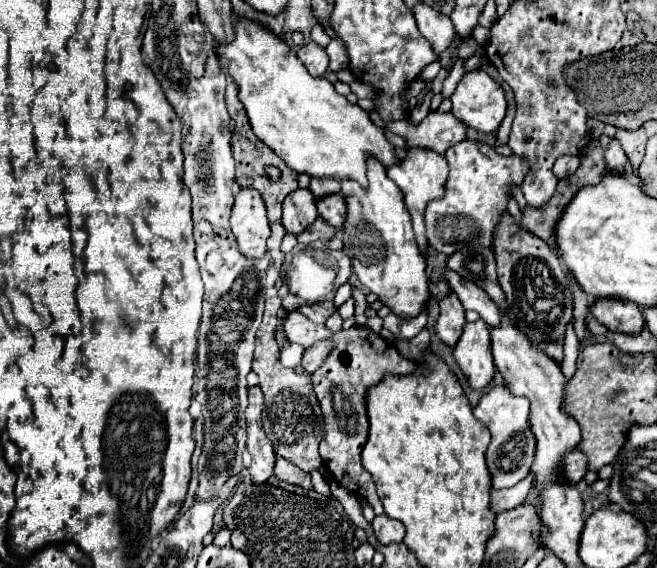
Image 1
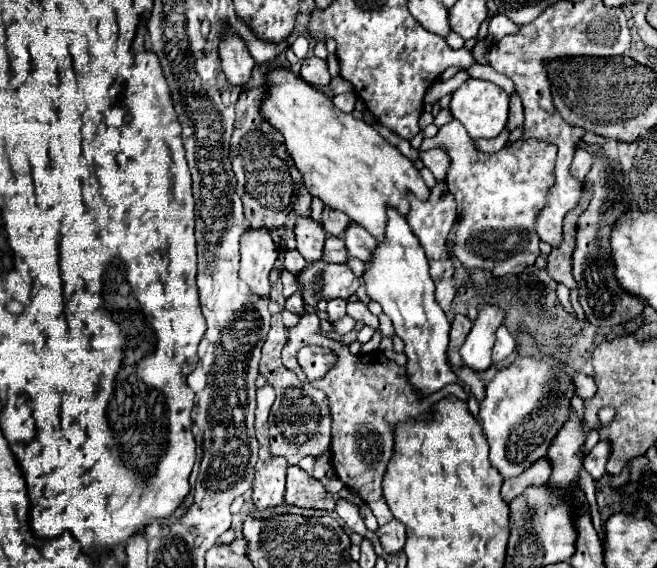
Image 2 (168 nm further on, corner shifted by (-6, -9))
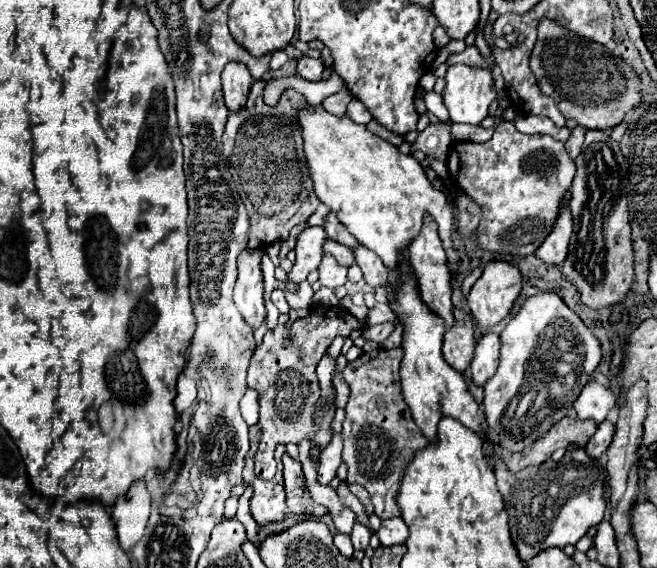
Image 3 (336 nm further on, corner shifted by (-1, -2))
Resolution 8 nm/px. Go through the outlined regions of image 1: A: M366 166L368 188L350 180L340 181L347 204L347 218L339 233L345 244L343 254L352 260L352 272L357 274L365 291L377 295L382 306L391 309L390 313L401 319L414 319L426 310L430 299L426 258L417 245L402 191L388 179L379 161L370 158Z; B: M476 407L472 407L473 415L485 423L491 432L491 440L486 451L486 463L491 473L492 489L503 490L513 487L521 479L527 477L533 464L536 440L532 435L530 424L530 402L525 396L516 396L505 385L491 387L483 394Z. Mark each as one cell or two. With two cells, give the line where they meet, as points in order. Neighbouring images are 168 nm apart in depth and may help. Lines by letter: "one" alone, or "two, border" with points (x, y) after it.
A: one
B: one

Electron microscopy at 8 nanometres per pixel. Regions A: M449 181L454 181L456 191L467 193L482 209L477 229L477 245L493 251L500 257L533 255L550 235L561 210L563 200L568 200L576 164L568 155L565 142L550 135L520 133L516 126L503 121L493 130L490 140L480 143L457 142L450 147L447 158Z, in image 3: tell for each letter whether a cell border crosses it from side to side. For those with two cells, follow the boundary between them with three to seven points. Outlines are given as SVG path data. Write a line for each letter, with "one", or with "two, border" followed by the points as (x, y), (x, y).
A: one

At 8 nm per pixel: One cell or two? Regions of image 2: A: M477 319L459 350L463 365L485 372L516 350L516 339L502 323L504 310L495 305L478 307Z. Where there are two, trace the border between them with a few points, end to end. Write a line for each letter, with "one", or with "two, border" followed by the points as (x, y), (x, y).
A: two, border (502, 323), (494, 333), (495, 339), (491, 351), (491, 359), (494, 362)

